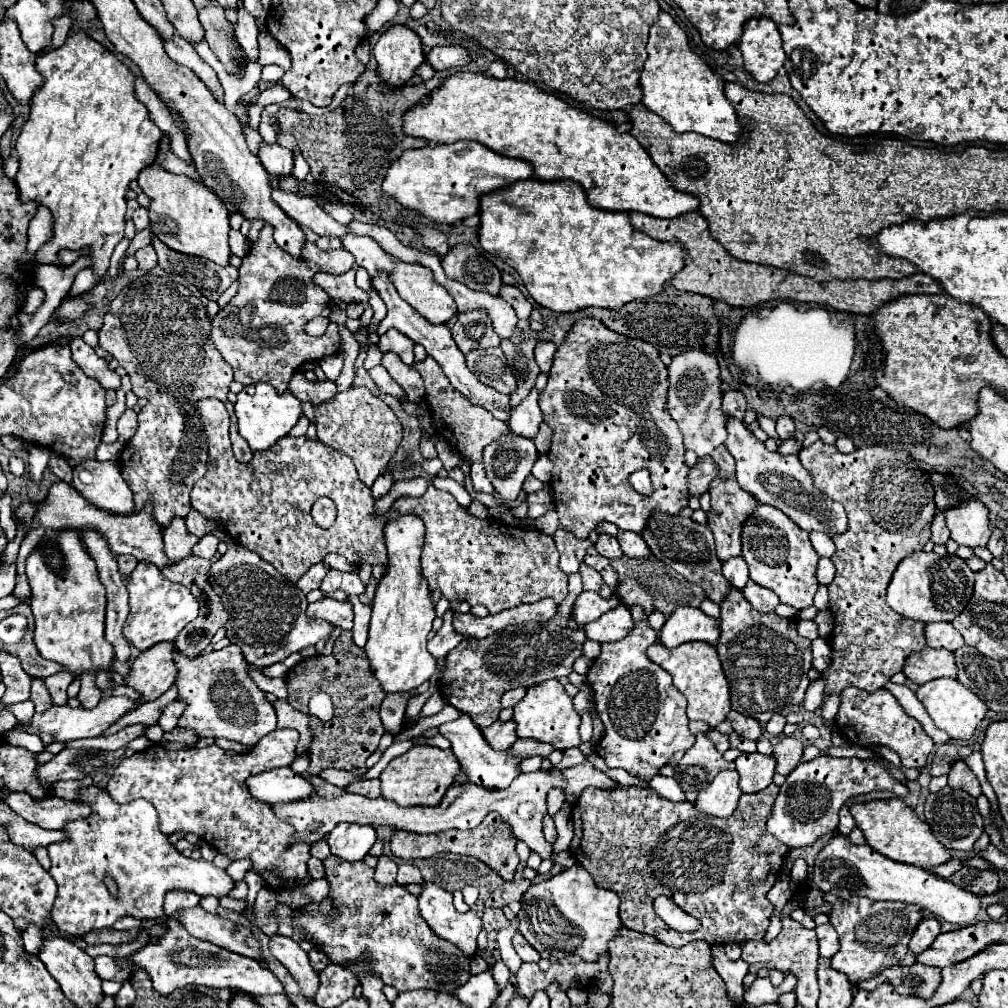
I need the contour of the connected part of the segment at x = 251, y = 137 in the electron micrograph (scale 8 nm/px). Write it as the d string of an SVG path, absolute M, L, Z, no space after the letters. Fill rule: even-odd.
M249 125L243 126L243 133L247 139L247 144L251 152L258 154L260 144L264 141L258 131L253 130Z

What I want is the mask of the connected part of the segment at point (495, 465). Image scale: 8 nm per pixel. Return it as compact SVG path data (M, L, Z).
M505 435L485 447L483 465L485 473L505 501L515 501L523 489L527 475L537 459L535 443L527 437Z

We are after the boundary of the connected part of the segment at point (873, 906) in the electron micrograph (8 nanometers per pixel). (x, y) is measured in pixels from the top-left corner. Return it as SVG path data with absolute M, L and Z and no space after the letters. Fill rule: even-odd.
M863 897L837 899L829 913L829 921L833 923L839 935L839 951L831 957L831 967L845 973L849 983L857 987L859 981L877 977L887 967L893 965L913 965L915 955L907 949L913 929L921 921L921 909L903 903L887 903L887 901L869 901Z

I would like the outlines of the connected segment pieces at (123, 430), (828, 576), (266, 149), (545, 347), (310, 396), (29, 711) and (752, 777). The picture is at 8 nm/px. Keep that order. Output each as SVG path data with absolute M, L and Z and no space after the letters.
M127 409L119 421L117 421L117 431L119 431L119 441L121 443L127 443L135 431L137 431L137 413L133 409Z
M821 557L819 565L817 565L817 579L819 579L819 583L829 585L833 581L833 577L835 577L835 565L831 563L831 559Z
M263 145L259 159L269 175L289 177L293 171L293 153L281 145Z
M539 341L539 345L535 347L535 359L537 359L537 365L539 365L541 373L545 373L545 375L549 373L555 351L557 351L557 345L553 341Z
M295 373L289 381L289 391L299 399L299 401L327 401L337 395L337 385L335 381L307 381L303 373Z
M23 701L23 703L15 703L15 705L9 705L7 707L19 721L23 721L23 723L27 723L29 719L31 719L31 715L35 713L35 707L33 707L33 703L31 701Z
M741 753L735 761L737 773L741 777L739 787L743 793L757 793L773 783L775 773L775 757L767 757L761 753Z

